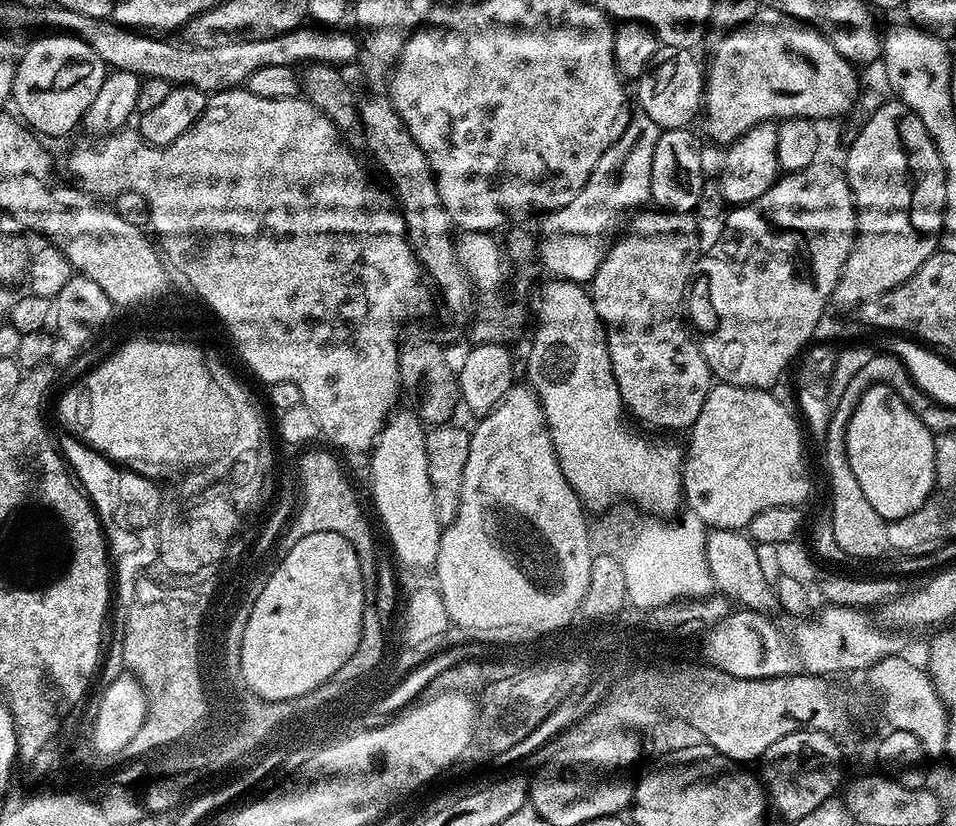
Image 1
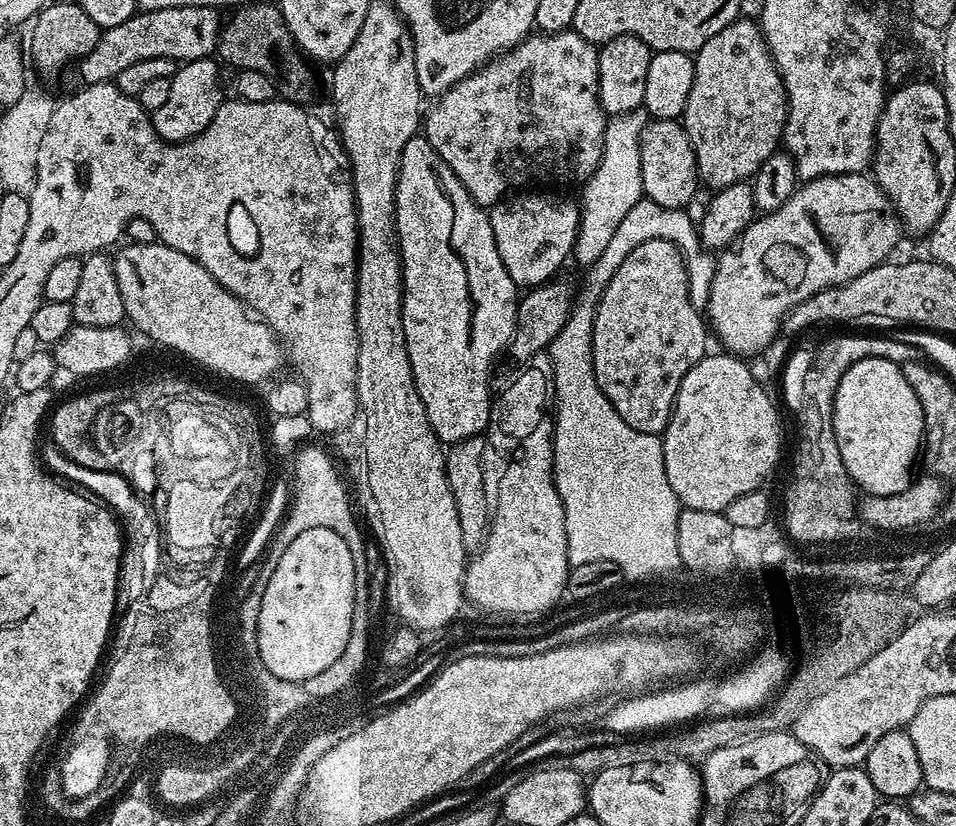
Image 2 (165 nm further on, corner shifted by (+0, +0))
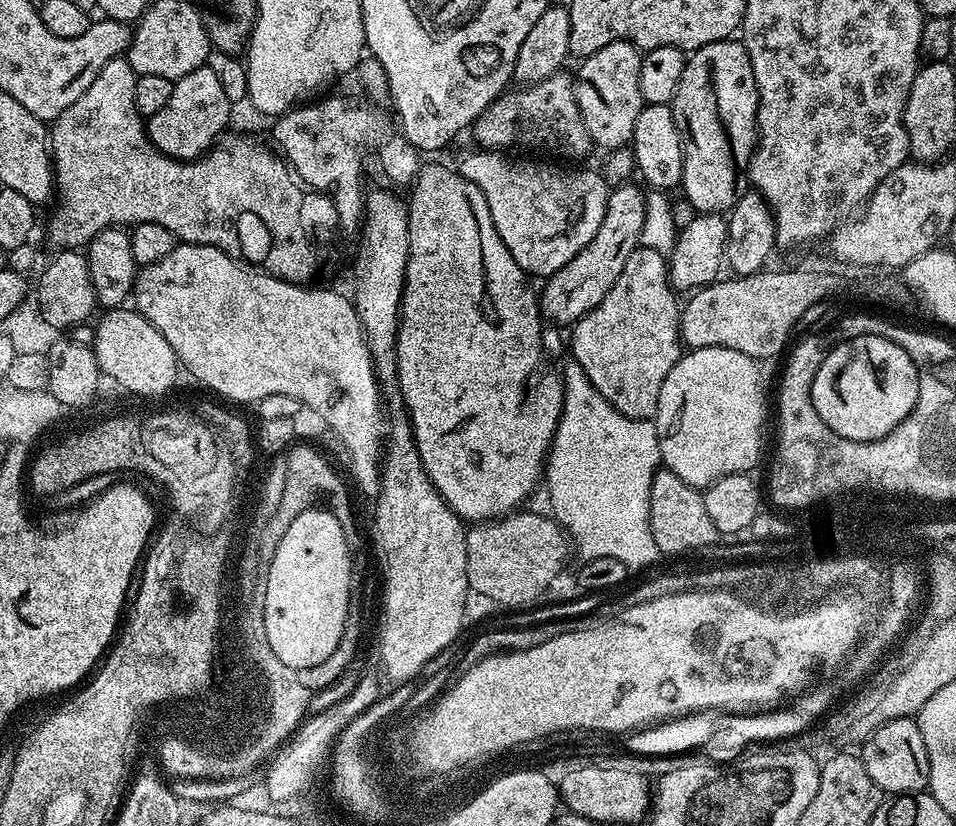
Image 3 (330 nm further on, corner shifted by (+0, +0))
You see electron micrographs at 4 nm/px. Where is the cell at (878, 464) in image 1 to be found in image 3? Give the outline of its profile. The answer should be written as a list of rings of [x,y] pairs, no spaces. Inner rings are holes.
[[[859,336],[833,344],[832,349],[824,355],[818,374],[814,374],[812,383],[812,401],[818,418],[830,426],[834,434],[847,440],[878,440],[896,430],[911,413],[918,398],[921,369],[916,368],[910,354],[902,350],[890,338],[881,336]]]

